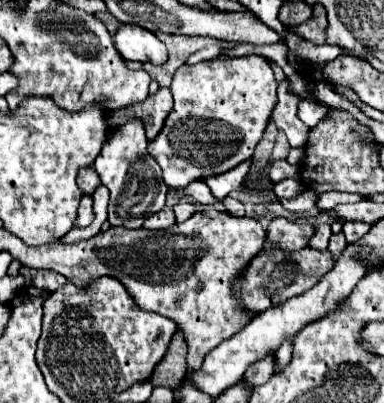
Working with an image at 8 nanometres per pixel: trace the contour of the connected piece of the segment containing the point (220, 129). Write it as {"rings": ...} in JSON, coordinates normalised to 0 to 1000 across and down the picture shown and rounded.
{"rings":[[[630,139],[630,144],[552,144],[505,164],[469,164],[448,199],[453,268],[438,283],[417,333],[385,352],[385,377],[406,392],[427,427],[427,452],[448,467],[479,467],[505,447],[583,432],[615,417],[625,402],[661,382],[667,357],[698,313],[708,268],[719,263],[724,203],[688,139]]]}

